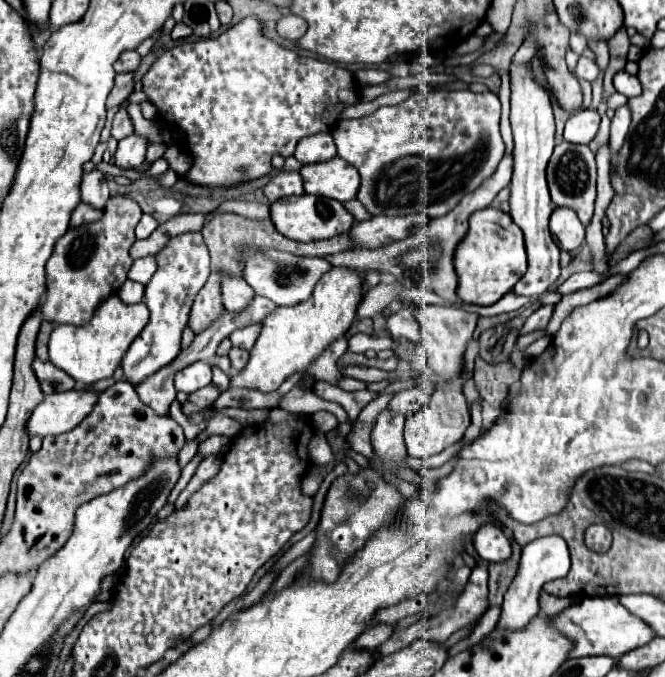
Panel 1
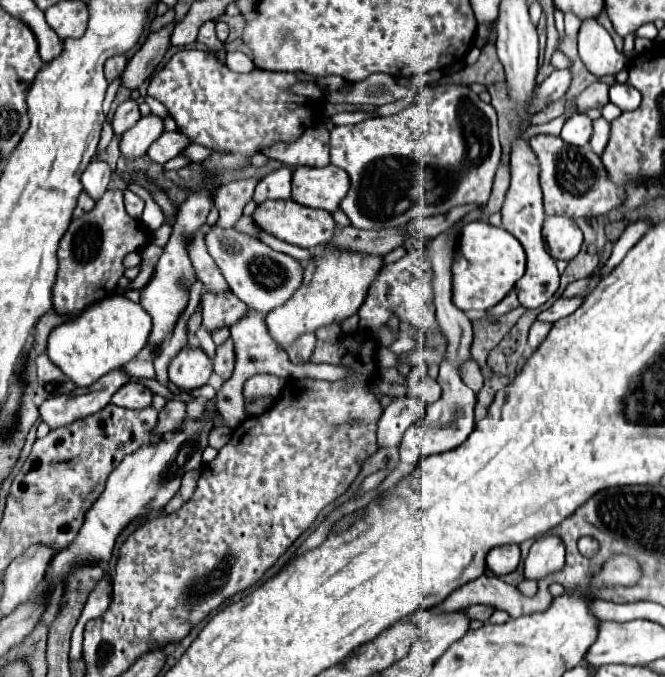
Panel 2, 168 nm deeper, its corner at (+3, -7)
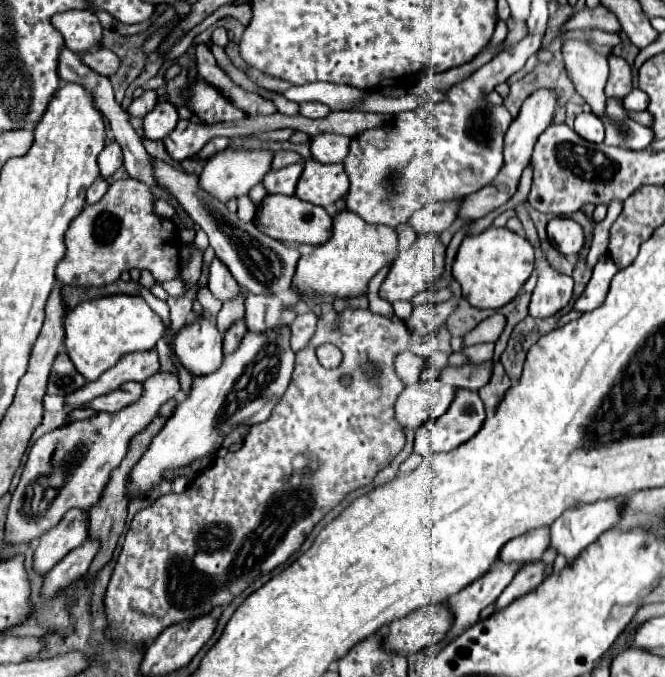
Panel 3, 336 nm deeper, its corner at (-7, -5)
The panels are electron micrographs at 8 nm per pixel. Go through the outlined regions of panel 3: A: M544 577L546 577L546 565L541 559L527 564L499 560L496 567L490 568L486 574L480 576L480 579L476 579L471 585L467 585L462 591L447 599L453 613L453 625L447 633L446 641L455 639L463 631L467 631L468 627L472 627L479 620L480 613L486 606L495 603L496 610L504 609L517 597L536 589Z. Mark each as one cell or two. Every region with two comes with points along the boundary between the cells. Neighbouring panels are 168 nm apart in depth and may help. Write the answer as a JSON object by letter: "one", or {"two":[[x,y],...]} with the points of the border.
{"A":{"two":[[523,564],[497,596],[495,602]]}}

